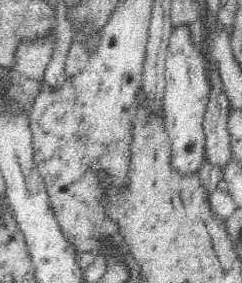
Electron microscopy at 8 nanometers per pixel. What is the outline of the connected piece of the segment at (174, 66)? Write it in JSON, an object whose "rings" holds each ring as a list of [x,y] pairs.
{"rings":[[[189,25],[178,27],[172,33],[165,63],[166,89],[162,105],[164,129],[171,140],[171,166],[180,174],[193,175],[204,172],[203,161],[206,149],[206,133],[203,122],[207,102],[209,101],[210,84],[203,66],[203,59],[197,52],[191,39]]]}

